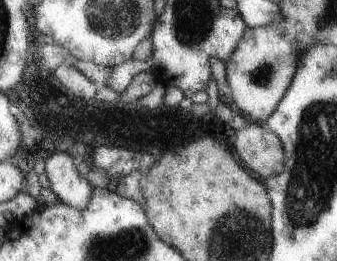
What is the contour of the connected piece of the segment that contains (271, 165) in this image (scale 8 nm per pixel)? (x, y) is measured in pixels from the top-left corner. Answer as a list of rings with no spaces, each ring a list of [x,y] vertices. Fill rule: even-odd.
[[[247,121],[242,128],[234,129],[232,146],[240,162],[262,178],[282,170],[284,156],[280,139],[261,123]]]

